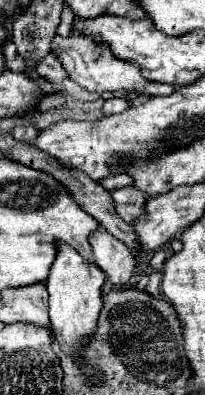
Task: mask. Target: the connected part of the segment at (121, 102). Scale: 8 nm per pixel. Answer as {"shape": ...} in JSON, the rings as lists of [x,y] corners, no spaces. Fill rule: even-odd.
{"shape":[[[111,97],[111,99],[107,99],[105,105],[103,105],[103,113],[105,113],[105,115],[121,113],[121,111],[125,111],[125,109],[129,109],[127,97]]]}

